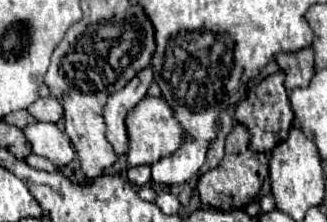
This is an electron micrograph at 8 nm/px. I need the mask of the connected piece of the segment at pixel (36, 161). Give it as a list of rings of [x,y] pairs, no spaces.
[[[30,153],[26,157],[26,163],[32,165],[32,167],[36,167],[36,169],[46,169],[46,171],[54,171],[56,169],[46,157],[40,157],[40,155],[34,155],[34,153]]]

